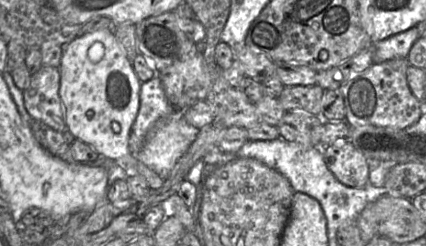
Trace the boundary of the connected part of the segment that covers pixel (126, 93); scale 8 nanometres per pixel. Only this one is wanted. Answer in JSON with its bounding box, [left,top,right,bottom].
[58,30,164,189]

